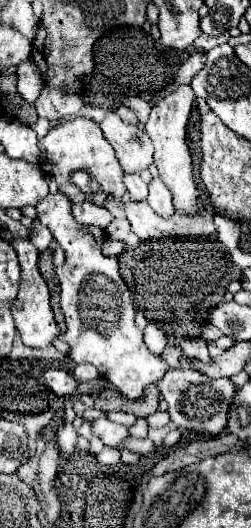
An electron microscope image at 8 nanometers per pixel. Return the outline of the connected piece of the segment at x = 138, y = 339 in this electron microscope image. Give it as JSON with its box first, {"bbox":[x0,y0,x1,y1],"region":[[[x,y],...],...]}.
{"bbox":[36,192,168,400],"region":[[[60,192],[48,194],[42,202],[36,204],[36,210],[38,210],[38,220],[56,236],[58,244],[66,252],[66,262],[60,268],[56,268],[56,276],[60,280],[60,306],[66,316],[66,332],[60,338],[70,346],[72,362],[76,362],[76,364],[86,362],[86,364],[96,366],[100,376],[108,378],[122,392],[122,396],[126,396],[130,400],[138,400],[148,384],[158,382],[168,372],[168,364],[164,358],[152,354],[146,348],[146,344],[142,340],[142,332],[134,324],[136,310],[132,304],[130,290],[120,276],[118,260],[102,254],[102,242],[106,240],[106,234],[100,228],[90,228],[90,226],[78,224],[70,212],[70,200]]]}

